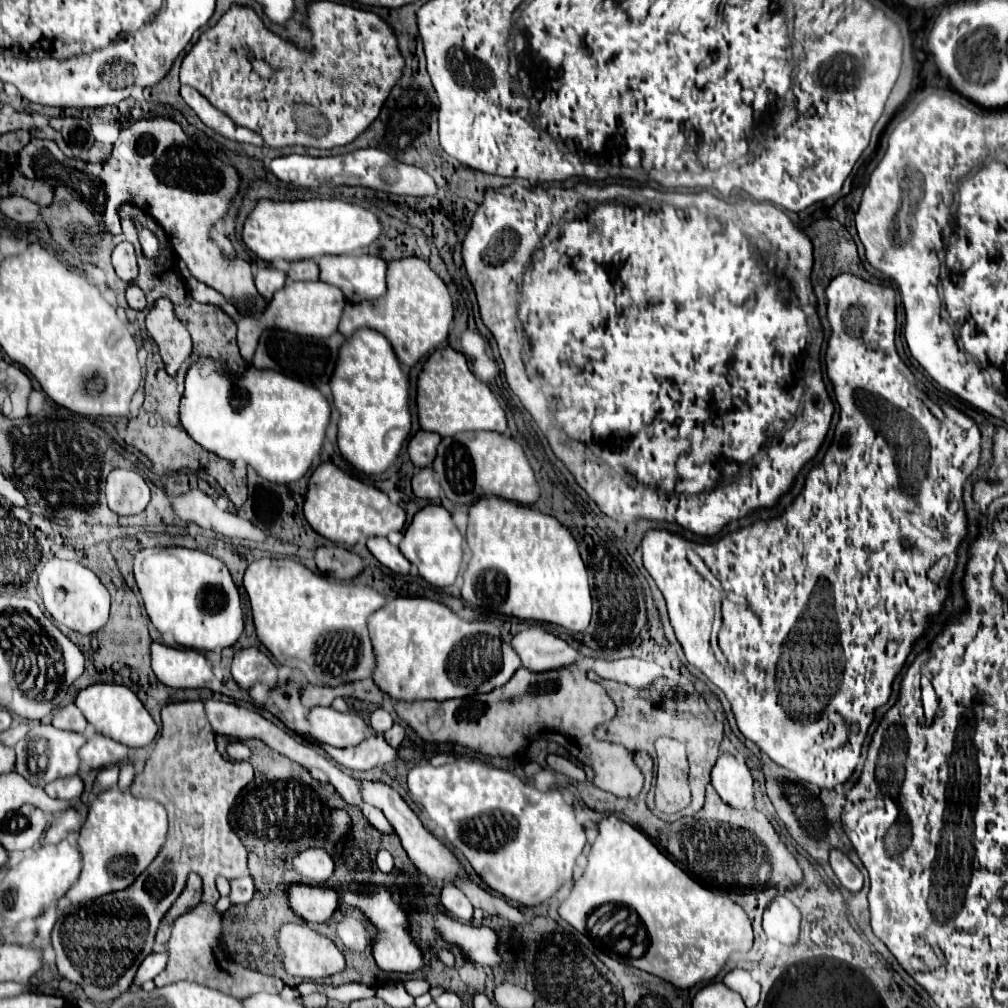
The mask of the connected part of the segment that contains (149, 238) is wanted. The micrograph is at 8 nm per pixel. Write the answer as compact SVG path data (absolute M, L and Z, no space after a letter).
M140 231L138 237L140 237L140 245L142 245L142 251L144 251L146 257L160 257L160 255L162 255L162 253L160 253L158 239L156 239L154 233L150 233L150 231Z

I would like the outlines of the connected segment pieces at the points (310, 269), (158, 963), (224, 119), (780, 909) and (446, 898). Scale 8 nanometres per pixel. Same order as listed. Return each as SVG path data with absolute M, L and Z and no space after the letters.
M314 259L296 261L290 265L286 275L292 281L316 281L318 279L318 263Z
M164 947L158 949L158 951L154 951L154 953L150 953L150 955L140 963L140 969L138 969L136 977L134 977L134 985L142 985L144 981L154 979L154 977L164 969L166 959L168 959L168 957L166 957L166 953L164 953Z
M182 85L180 89L180 95L182 99L194 109L194 113L198 115L198 119L210 127L212 131L220 133L222 137L226 139L232 139L232 141L238 141L238 143L250 143L250 145L264 145L262 137L250 129L244 129L244 127L238 127L236 123L232 123L232 119L228 115L224 115L222 111L218 111L216 107L212 107L212 103L202 97L194 87L190 85Z
M782 895L774 897L764 909L764 931L784 945L794 945L800 933L800 911Z
M444 885L442 895L440 895L440 903L448 911L450 917L464 921L464 923L470 923L472 903L468 901L468 897L460 889L456 889L454 885Z

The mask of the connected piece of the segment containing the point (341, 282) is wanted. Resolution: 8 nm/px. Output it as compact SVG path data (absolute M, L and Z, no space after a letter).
M326 255L320 259L320 281L342 289L350 303L386 293L386 261L374 255Z

